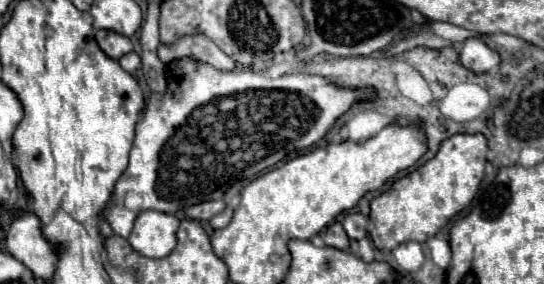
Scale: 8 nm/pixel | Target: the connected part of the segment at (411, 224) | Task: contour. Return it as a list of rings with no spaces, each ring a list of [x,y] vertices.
[[[457,134],[441,142],[435,158],[397,180],[385,194],[371,200],[371,222],[379,250],[393,250],[403,242],[425,242],[435,236],[457,212],[467,208],[479,190],[485,172],[487,140],[483,134]]]

